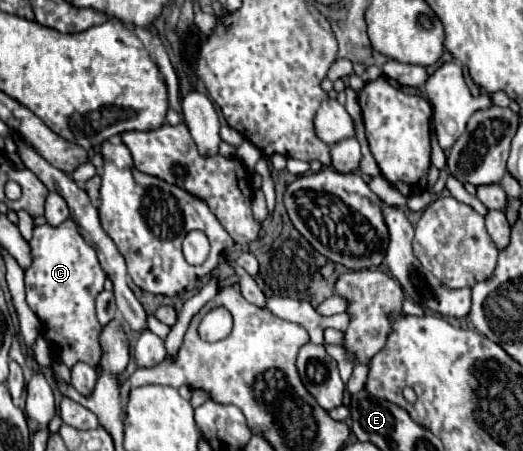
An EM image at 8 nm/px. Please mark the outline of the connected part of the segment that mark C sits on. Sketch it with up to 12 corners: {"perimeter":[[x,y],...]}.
{"perimeter":[[73,219],[35,227],[27,305],[53,361],[97,367],[107,275]]}

